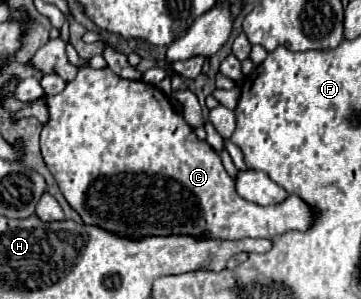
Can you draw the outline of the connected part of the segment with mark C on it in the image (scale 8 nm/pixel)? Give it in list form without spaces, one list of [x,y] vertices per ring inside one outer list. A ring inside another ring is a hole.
[[[81,67],[77,77],[61,93],[47,97],[47,107],[49,123],[41,133],[41,155],[67,203],[87,225],[97,225],[123,237],[205,233],[221,239],[275,239],[287,231],[307,231],[313,227],[317,213],[297,195],[289,195],[283,203],[267,207],[257,207],[241,199],[219,153],[205,141],[199,141],[187,121],[173,111],[167,95],[149,83],[123,79],[109,67]]]

